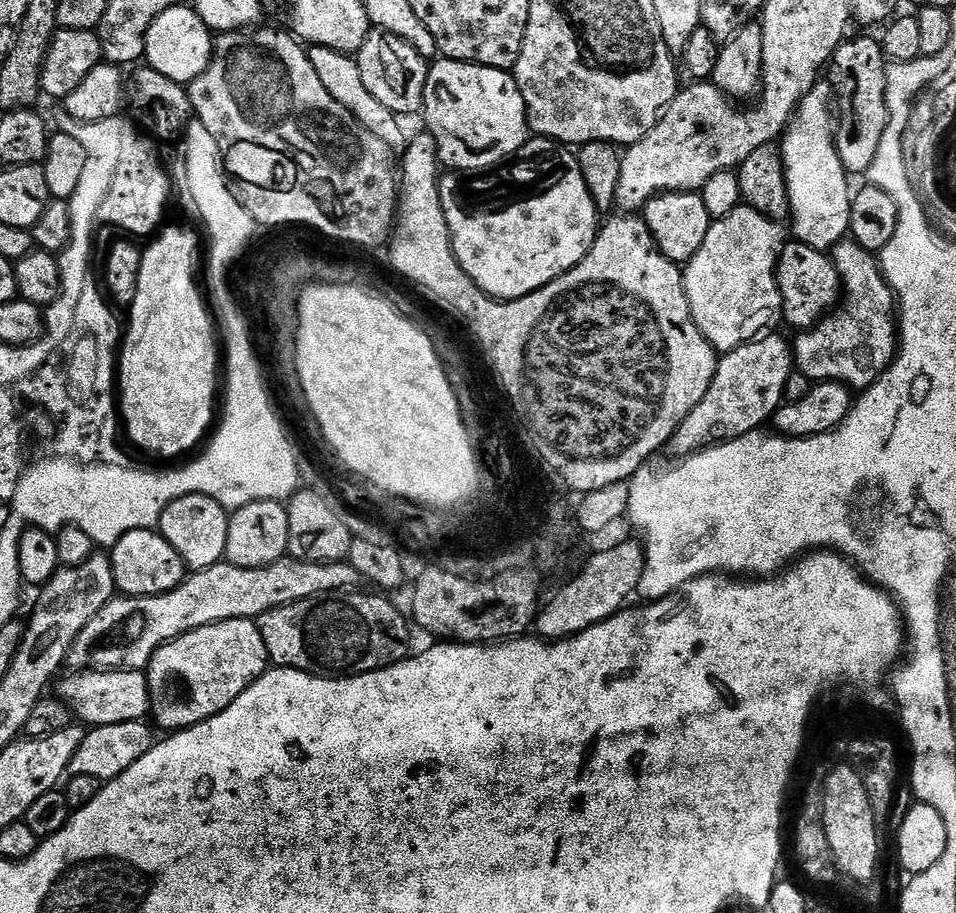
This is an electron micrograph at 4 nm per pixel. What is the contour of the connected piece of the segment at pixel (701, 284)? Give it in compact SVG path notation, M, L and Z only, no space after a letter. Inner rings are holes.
M747 206L736 208L730 214L726 214L720 220L712 220L708 226L708 233L702 242L702 246L698 250L698 254L694 254L694 258L688 261L686 267L683 269L684 274L684 293L688 299L688 305L692 311L694 322L698 326L698 330L716 349L717 353L723 354L725 352L733 352L738 346L742 346L747 340L755 340L757 336L765 331L767 324L772 324L782 316L782 301L780 298L780 287L776 285L776 262L780 254L781 248L786 243L784 232L777 221L770 219L768 216L763 216L758 210Z

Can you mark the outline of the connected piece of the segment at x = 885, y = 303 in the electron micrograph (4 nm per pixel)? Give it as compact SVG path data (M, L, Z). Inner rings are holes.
M841 240L831 249L830 255L840 275L844 297L842 303L833 307L823 319L797 335L800 337L796 344L794 340L794 364L813 382L837 380L849 389L863 390L869 388L898 355L894 293L880 271L879 259L855 240Z

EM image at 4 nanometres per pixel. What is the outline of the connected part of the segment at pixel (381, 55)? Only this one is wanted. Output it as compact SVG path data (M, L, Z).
M373 30L368 33L366 42L355 53L354 59L358 70L362 74L362 82L366 82L366 90L382 102L397 117L412 116L424 107L424 87L428 77L429 61L414 50L402 38L398 38L389 32Z

